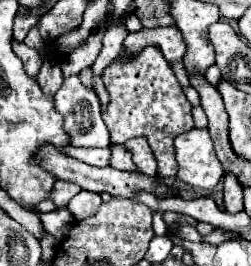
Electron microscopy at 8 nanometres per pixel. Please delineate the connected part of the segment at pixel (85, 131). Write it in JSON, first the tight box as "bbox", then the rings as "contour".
{"bbox":[55,76,111,146],"contour":[[[71,76],[63,82],[59,92],[55,94],[55,108],[63,116],[63,126],[69,136],[69,142],[73,146],[109,146],[111,144],[109,130],[107,130],[105,122],[101,120],[99,98],[95,98],[95,94],[91,94],[91,90],[87,90],[79,82],[77,76]]]}

